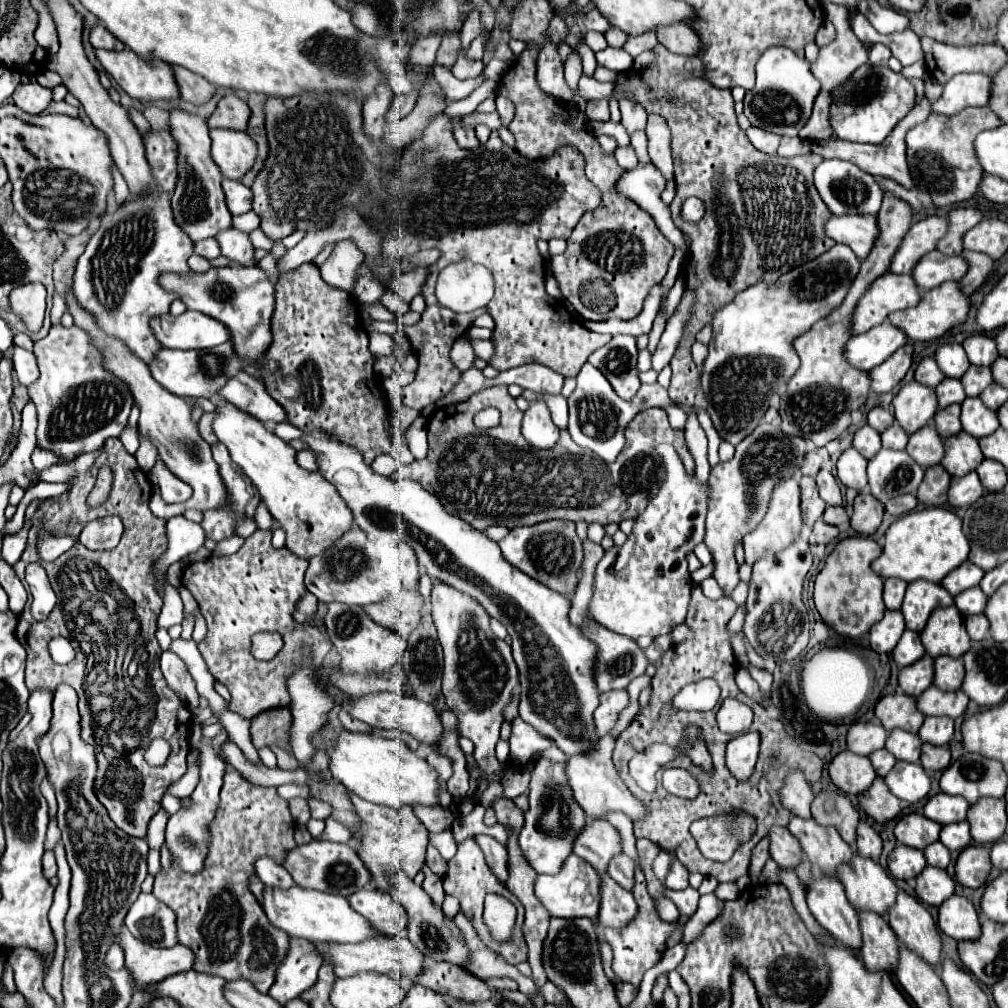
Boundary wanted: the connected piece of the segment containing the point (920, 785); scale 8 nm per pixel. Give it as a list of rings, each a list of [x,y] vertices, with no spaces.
[[[896,761],[884,781],[898,799],[908,803],[918,803],[930,791],[930,777],[920,763]]]

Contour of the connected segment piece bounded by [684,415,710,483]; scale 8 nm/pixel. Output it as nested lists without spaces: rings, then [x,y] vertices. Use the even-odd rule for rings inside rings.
[[[688,415],[688,423],[686,423],[684,431],[686,431],[688,449],[696,463],[696,479],[698,479],[698,483],[706,483],[708,475],[710,475],[710,465],[708,465],[708,457],[706,457],[708,441],[706,441],[706,433],[700,427],[696,415]]]

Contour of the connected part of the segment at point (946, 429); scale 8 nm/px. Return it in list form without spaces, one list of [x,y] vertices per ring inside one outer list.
[[[950,405],[946,409],[936,411],[934,425],[936,425],[936,431],[942,439],[962,431],[962,427],[960,427],[960,405]]]

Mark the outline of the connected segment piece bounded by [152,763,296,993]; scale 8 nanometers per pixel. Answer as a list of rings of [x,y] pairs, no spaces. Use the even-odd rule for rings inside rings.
[[[226,763],[226,773],[224,773],[224,785],[220,791],[220,807],[216,811],[216,817],[210,825],[210,853],[206,857],[206,867],[198,875],[184,875],[178,871],[178,867],[172,865],[168,873],[160,871],[154,877],[154,895],[172,907],[178,917],[178,943],[188,947],[196,961],[194,961],[194,971],[198,973],[208,973],[208,975],[218,975],[224,977],[226,981],[236,981],[236,979],[246,979],[250,981],[260,993],[268,993],[270,985],[274,983],[276,975],[276,965],[284,959],[286,947],[288,947],[288,935],[274,927],[262,907],[258,905],[256,897],[250,891],[250,877],[256,873],[254,863],[260,857],[270,857],[278,865],[284,863],[284,857],[288,851],[296,847],[294,841],[294,829],[296,823],[290,815],[288,801],[282,799],[274,787],[258,787],[248,783],[232,765]]]

